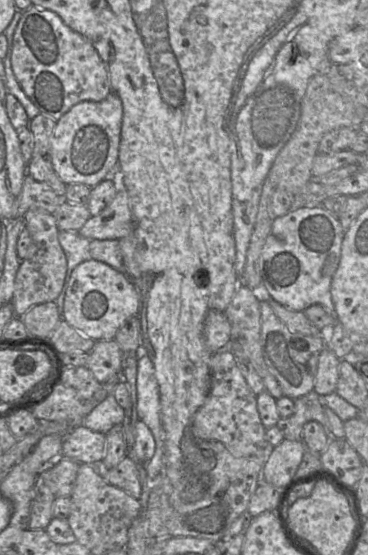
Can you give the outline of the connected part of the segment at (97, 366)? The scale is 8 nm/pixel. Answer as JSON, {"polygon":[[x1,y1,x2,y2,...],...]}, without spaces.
{"polygon":[[115,340,96,341,89,353,86,367,101,384,121,373,124,352]]}

